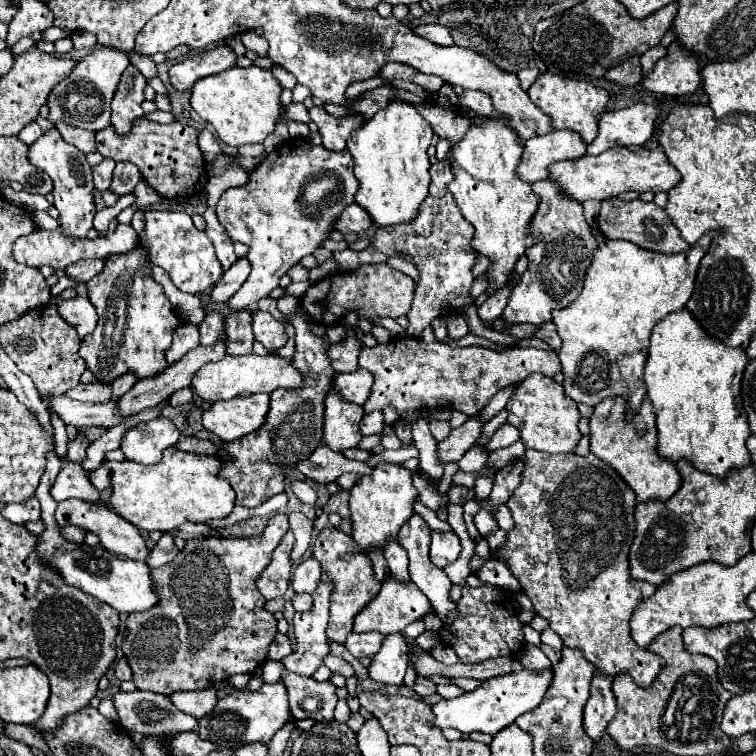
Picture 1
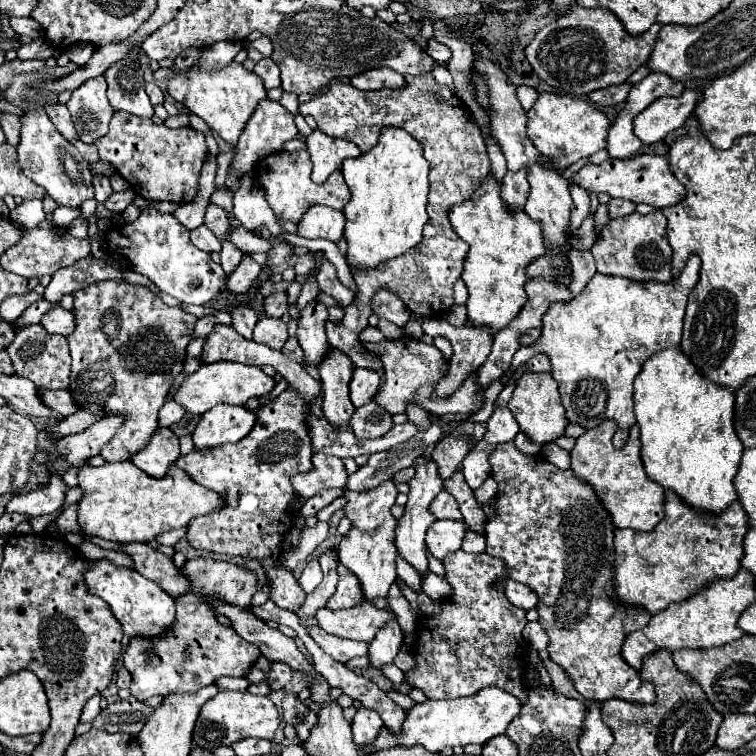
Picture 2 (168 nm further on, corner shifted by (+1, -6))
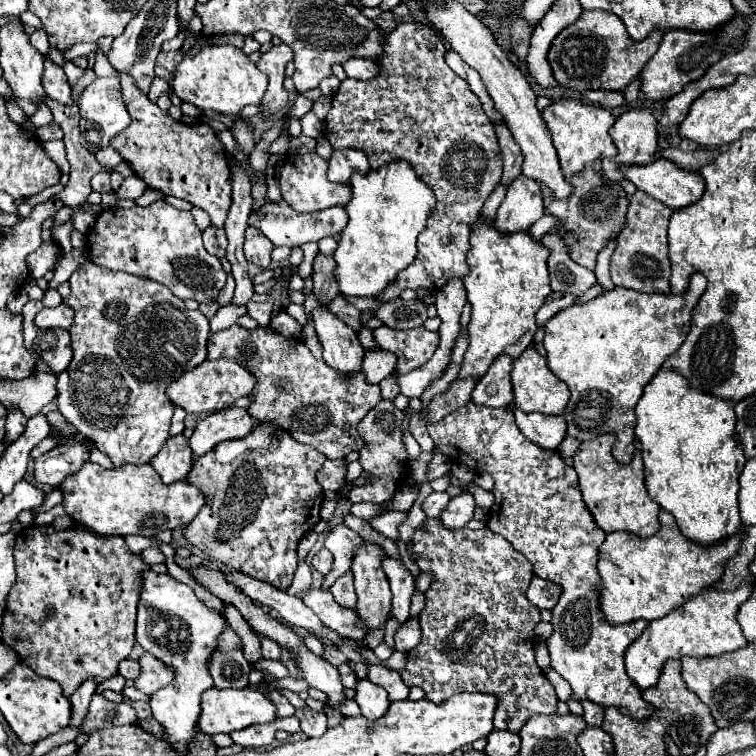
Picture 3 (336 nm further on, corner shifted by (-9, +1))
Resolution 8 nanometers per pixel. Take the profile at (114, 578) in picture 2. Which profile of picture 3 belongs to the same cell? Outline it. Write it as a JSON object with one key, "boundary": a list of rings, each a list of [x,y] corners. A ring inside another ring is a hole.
{"boundary":[[[153,570],[143,572],[143,592],[137,612],[135,640],[143,650],[151,652],[155,658],[175,670],[175,678],[165,688],[151,694],[149,704],[153,718],[165,730],[165,740],[179,754],[187,754],[189,742],[195,736],[201,694],[213,686],[207,660],[217,650],[217,638],[225,630],[225,624],[225,616],[215,608],[207,608],[187,584],[177,582],[169,574],[155,574]]]}

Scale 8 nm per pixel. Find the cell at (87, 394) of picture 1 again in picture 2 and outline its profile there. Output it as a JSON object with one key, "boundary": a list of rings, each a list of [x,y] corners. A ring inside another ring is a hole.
{"boundary":[[[57,389],[57,391],[41,391],[41,397],[45,405],[51,409],[63,413],[63,415],[73,415],[77,413],[77,401],[73,401],[73,395],[69,395],[67,389]]]}

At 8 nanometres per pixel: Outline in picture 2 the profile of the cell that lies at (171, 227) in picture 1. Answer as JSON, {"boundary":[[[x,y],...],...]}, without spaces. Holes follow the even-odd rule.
{"boundary":[[[143,209],[133,223],[123,225],[123,229],[111,231],[107,239],[111,251],[127,257],[133,271],[143,273],[163,293],[173,295],[181,303],[203,305],[221,293],[221,287],[225,283],[225,271],[219,263],[211,259],[207,251],[201,251],[191,243],[189,229],[183,227],[169,213],[161,213],[157,209]]]}

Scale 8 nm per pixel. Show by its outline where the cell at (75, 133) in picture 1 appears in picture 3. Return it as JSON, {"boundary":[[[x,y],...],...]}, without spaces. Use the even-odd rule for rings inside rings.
{"boundary":[[[45,58],[45,70],[43,70],[43,88],[47,94],[63,104],[73,104],[71,88],[67,84],[67,76],[61,66],[53,64],[49,58]]]}

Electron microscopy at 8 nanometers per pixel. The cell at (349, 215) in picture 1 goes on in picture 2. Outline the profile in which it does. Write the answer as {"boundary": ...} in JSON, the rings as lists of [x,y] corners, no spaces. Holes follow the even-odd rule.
{"boundary":[[[313,205],[297,223],[297,233],[307,239],[331,239],[339,241],[345,233],[345,213],[329,207]]]}

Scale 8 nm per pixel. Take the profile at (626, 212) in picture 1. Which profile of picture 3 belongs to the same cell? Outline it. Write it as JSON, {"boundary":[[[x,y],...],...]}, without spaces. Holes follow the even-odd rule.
{"boundary":[[[635,192],[631,196],[627,226],[617,236],[617,248],[611,256],[611,280],[615,286],[623,286],[635,292],[669,292],[671,262],[667,258],[667,224],[673,210],[663,202],[651,198],[645,192]]]}

